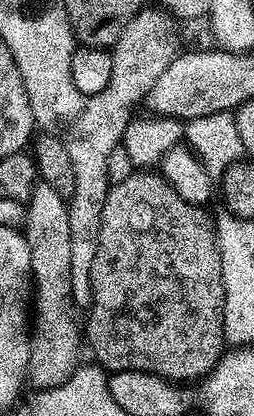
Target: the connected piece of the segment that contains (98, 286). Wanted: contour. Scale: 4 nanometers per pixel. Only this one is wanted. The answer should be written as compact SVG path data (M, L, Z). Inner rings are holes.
M133 172L125 180L114 183L111 191L107 194L105 200L105 212L101 212L101 232L97 236L97 256L93 256L93 272L91 273L91 305L86 311L87 314L87 330L85 326L85 342L91 345L91 350L95 353L94 361L102 366L104 371L114 372L117 370L136 370L137 372L145 372L146 374L156 374L158 378L165 378L169 382L176 384L195 384L207 377L211 370L218 364L219 359L225 353L225 339L223 337L223 305L225 304L225 284L223 283L223 273L221 272L221 256L219 255L219 244L217 241L216 231L213 229L213 222L207 219L208 211L202 206L193 206L181 200L177 196L177 192L173 187L163 179L162 173L159 172Z

